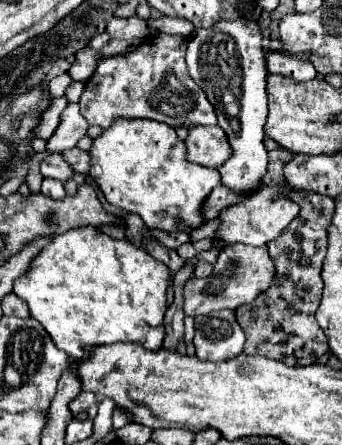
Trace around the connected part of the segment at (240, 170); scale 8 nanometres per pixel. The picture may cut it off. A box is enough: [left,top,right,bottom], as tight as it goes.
[186,18,268,194]

